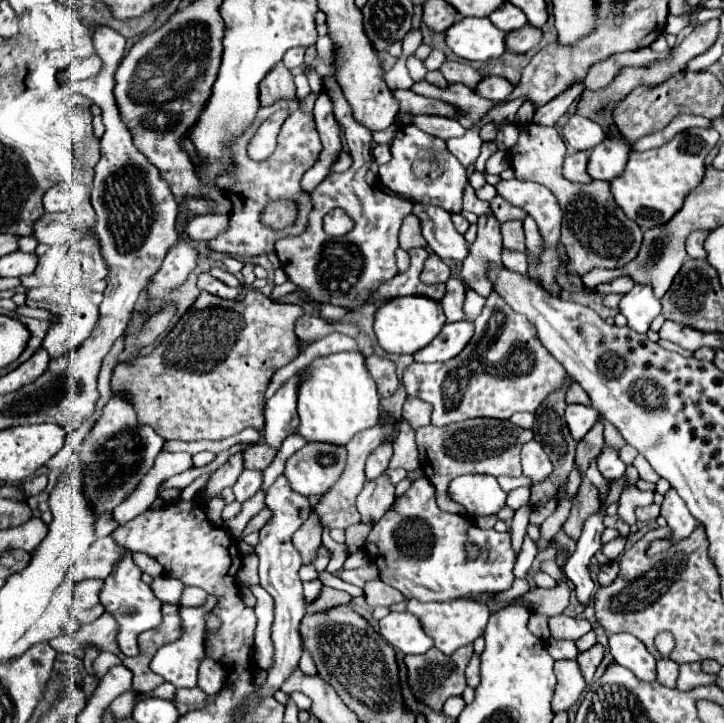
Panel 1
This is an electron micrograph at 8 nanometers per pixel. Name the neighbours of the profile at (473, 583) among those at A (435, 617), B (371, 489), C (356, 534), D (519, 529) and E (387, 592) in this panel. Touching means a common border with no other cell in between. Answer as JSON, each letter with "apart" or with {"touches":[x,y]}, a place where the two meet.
{"A":{"touches":[435,601]},"B":{"touches":[387,511]},"C":{"touches":[366,536]},"D":{"touches":[512,544]},"E":{"touches":[393,588]}}

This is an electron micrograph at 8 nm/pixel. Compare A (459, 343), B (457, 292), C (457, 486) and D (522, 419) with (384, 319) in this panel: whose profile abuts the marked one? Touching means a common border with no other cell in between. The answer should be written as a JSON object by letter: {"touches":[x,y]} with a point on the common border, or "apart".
{"A":{"touches":[430,340]},"B":{"touches":[442,311]},"C":"apart","D":"apart"}

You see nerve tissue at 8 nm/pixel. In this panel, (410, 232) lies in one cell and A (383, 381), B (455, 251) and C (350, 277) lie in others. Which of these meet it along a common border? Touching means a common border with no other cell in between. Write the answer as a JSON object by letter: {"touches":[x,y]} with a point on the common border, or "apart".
{"A":"apart","B":{"touches":[420,228]},"C":{"touches":[400,228]}}

